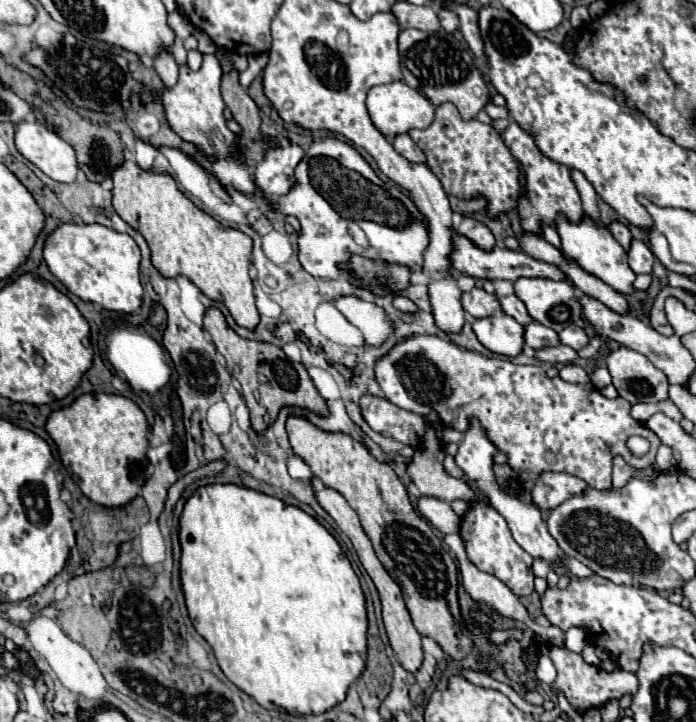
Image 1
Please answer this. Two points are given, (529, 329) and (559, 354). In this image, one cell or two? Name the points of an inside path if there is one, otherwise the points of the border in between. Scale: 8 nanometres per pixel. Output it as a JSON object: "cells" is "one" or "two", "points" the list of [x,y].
{"cells":"two","points":[[532,351],[539,350],[543,347],[557,346],[561,343]]}

